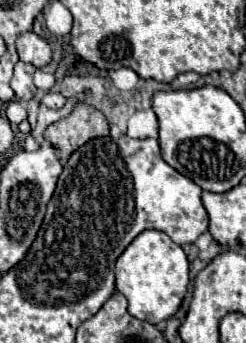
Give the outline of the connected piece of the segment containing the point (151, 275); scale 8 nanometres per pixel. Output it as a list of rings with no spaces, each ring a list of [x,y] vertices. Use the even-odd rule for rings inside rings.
[[[144,230],[116,260],[116,290],[126,296],[128,312],[150,324],[158,324],[176,314],[188,288],[188,258],[164,232]]]

